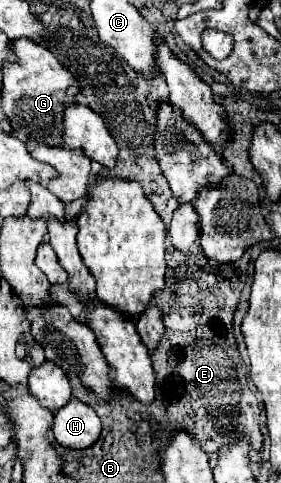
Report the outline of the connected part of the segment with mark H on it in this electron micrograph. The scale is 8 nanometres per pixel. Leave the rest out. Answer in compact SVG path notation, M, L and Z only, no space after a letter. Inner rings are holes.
M76 398L54 412L52 432L56 442L64 448L84 450L88 446L94 446L100 430L100 418L96 416L96 412Z

